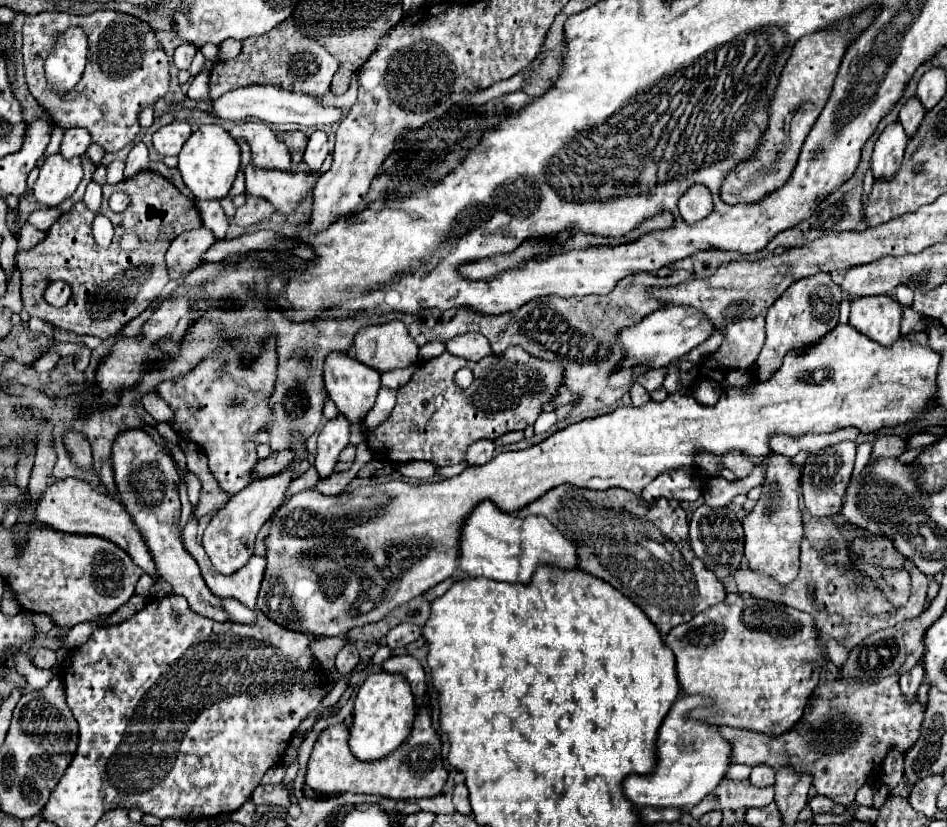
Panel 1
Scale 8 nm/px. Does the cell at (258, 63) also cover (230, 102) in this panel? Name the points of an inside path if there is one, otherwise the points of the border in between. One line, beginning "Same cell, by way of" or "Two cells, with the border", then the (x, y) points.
Two cells, with the border (210, 100), (217, 100), (226, 92), (253, 85), (270, 85), (282, 88), (282, 90), (296, 91), (303, 95), (317, 97)

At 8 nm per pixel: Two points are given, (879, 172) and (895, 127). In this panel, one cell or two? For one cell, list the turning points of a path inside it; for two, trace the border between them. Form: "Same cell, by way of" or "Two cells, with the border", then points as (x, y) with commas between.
Same cell, by way of (879, 170)

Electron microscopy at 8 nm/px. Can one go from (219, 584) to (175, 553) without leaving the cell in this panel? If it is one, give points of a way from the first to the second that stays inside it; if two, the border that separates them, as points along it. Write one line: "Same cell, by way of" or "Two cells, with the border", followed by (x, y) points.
Two cells, with the border (182, 530), (186, 550), (190, 552), (200, 567), (201, 574), (209, 591), (220, 599)

